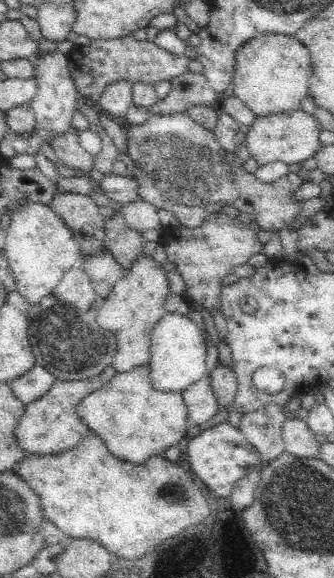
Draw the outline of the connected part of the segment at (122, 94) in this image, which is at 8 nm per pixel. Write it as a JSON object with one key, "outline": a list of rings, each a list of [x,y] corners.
{"outline":[[[118,80],[109,83],[102,92],[101,98],[95,105],[98,111],[116,121],[123,119],[132,103],[132,85],[128,80]]]}

